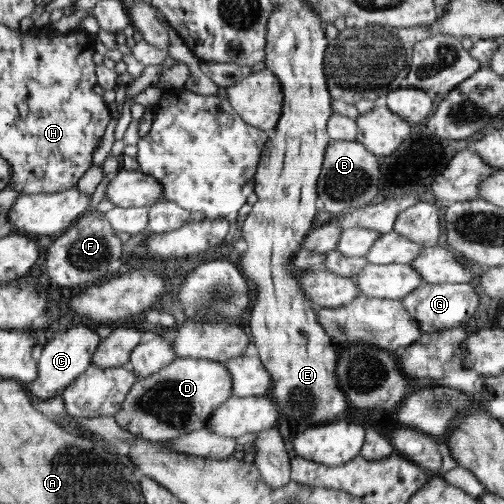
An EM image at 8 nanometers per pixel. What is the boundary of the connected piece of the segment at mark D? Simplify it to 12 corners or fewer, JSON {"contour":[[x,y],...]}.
{"contour":[[175,358],[132,385],[120,428],[167,441],[231,396],[222,362]]}

